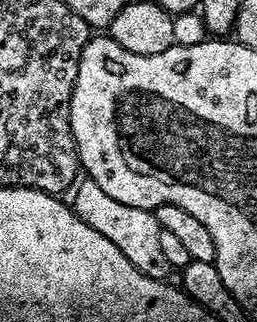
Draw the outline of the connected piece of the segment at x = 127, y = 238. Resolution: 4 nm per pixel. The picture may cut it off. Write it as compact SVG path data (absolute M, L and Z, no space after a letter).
M86 177L80 178L74 184L71 197L69 203L77 217L81 217L85 225L97 229L101 237L109 237L109 241L113 241L113 245L117 245L117 249L121 249L121 253L129 257L131 264L141 269L141 273L162 280L168 278L167 274L172 274L173 268L169 261L165 261L165 253L161 253L163 228L160 227L154 211L146 211L133 205L121 205L121 201L113 201L113 197L109 197L109 193L105 193L105 189L97 185L97 181Z

